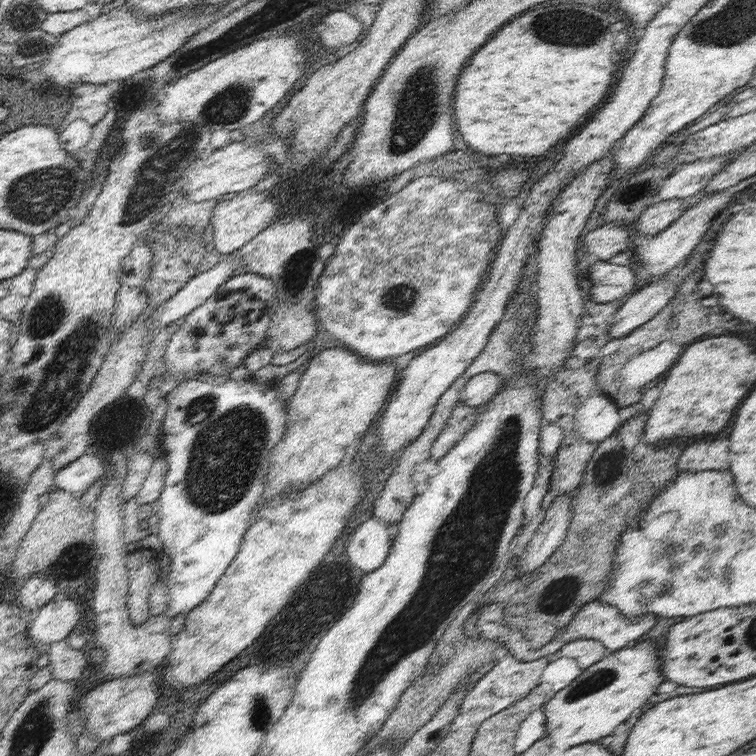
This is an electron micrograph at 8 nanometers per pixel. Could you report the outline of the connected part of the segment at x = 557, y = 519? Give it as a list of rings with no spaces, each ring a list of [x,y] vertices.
[[[565,492],[552,501],[524,554],[514,562],[519,567],[519,575],[540,568],[562,544],[570,526],[572,497],[572,492]]]

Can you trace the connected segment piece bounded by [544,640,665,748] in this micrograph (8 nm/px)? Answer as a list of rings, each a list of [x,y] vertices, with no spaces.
[[[644,640],[616,649],[596,664],[586,668],[570,685],[552,696],[544,706],[546,735],[554,746],[572,748],[584,742],[600,740],[628,720],[628,714],[638,712],[646,700],[656,694],[665,681],[660,670],[659,642]]]

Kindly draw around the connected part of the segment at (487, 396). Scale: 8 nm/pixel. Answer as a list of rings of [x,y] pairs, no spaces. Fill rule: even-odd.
[[[488,371],[476,374],[466,381],[461,392],[461,402],[466,406],[478,407],[487,404],[502,387],[502,376],[496,372]]]

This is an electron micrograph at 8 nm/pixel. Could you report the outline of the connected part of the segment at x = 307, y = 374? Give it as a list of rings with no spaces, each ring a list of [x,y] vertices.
[[[344,346],[328,348],[328,350],[323,350],[317,354],[316,358],[310,358],[310,361],[308,361],[308,368],[300,377],[296,392],[287,402],[286,432],[284,433],[283,440],[280,441],[280,444],[276,445],[276,450],[272,450],[272,456],[270,456],[270,462],[268,462],[267,466],[268,476],[266,476],[266,480],[264,480],[264,492],[261,494],[258,505],[266,500],[271,500],[274,496],[278,496],[278,494],[284,492],[286,488],[290,488],[290,490],[304,490],[304,488],[298,488],[298,486],[310,486],[313,482],[320,480],[328,470],[332,470],[332,468],[336,469],[336,467],[338,467],[338,464],[340,464],[342,458],[344,458],[344,454],[346,454],[346,448],[348,448],[356,438],[364,436],[364,432],[370,428],[370,422],[374,420],[374,416],[376,416],[380,408],[384,406],[384,400],[386,400],[388,394],[390,394],[390,388],[392,388],[396,370],[394,370],[392,364],[388,364],[388,360],[386,360],[384,364],[382,364],[382,362],[384,361],[366,362],[359,354],[356,354],[354,351],[349,350]]]

